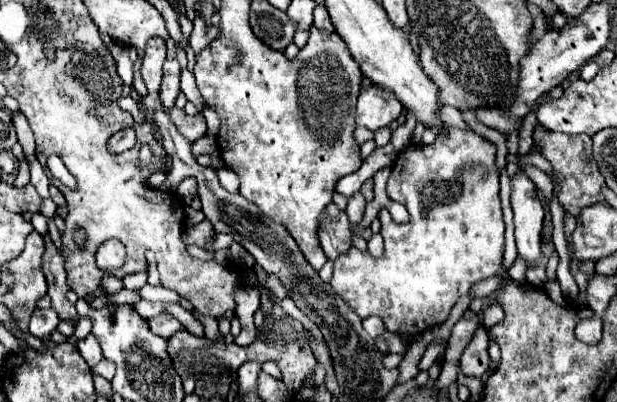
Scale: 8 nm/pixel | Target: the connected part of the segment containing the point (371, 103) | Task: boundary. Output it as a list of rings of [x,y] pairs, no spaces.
[[[370,84],[358,96],[356,124],[366,126],[372,132],[388,126],[400,114],[402,114],[400,100],[392,92],[386,92],[386,88],[376,88],[374,84]]]

